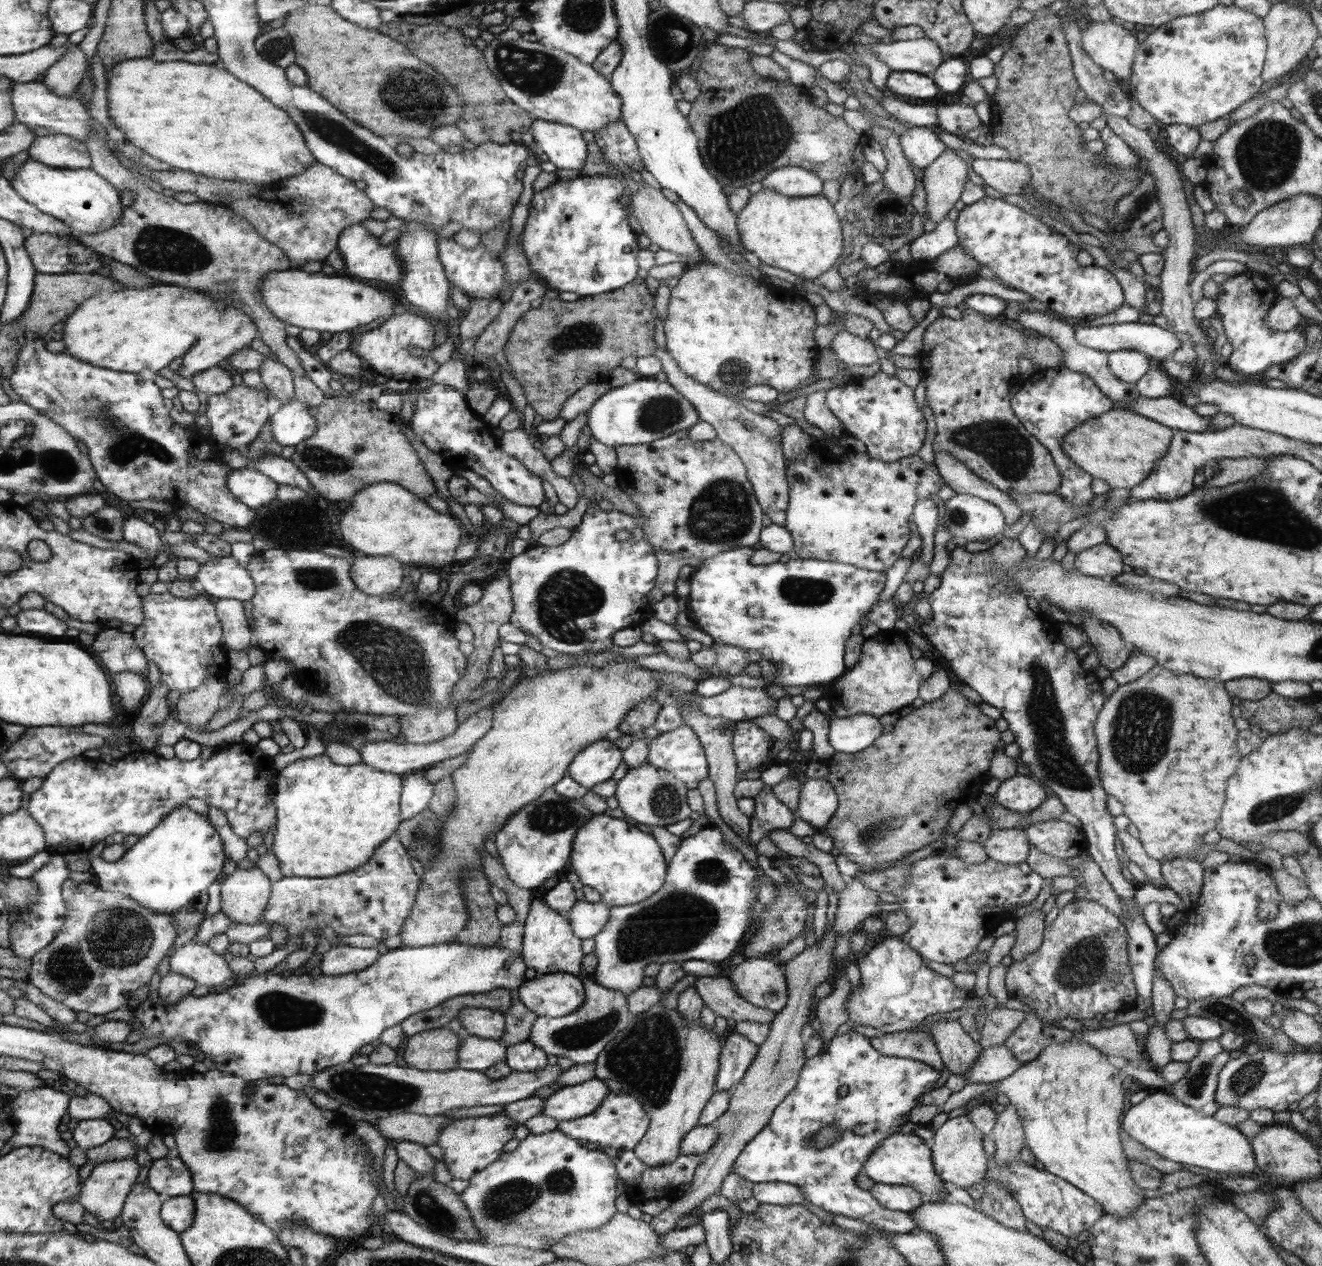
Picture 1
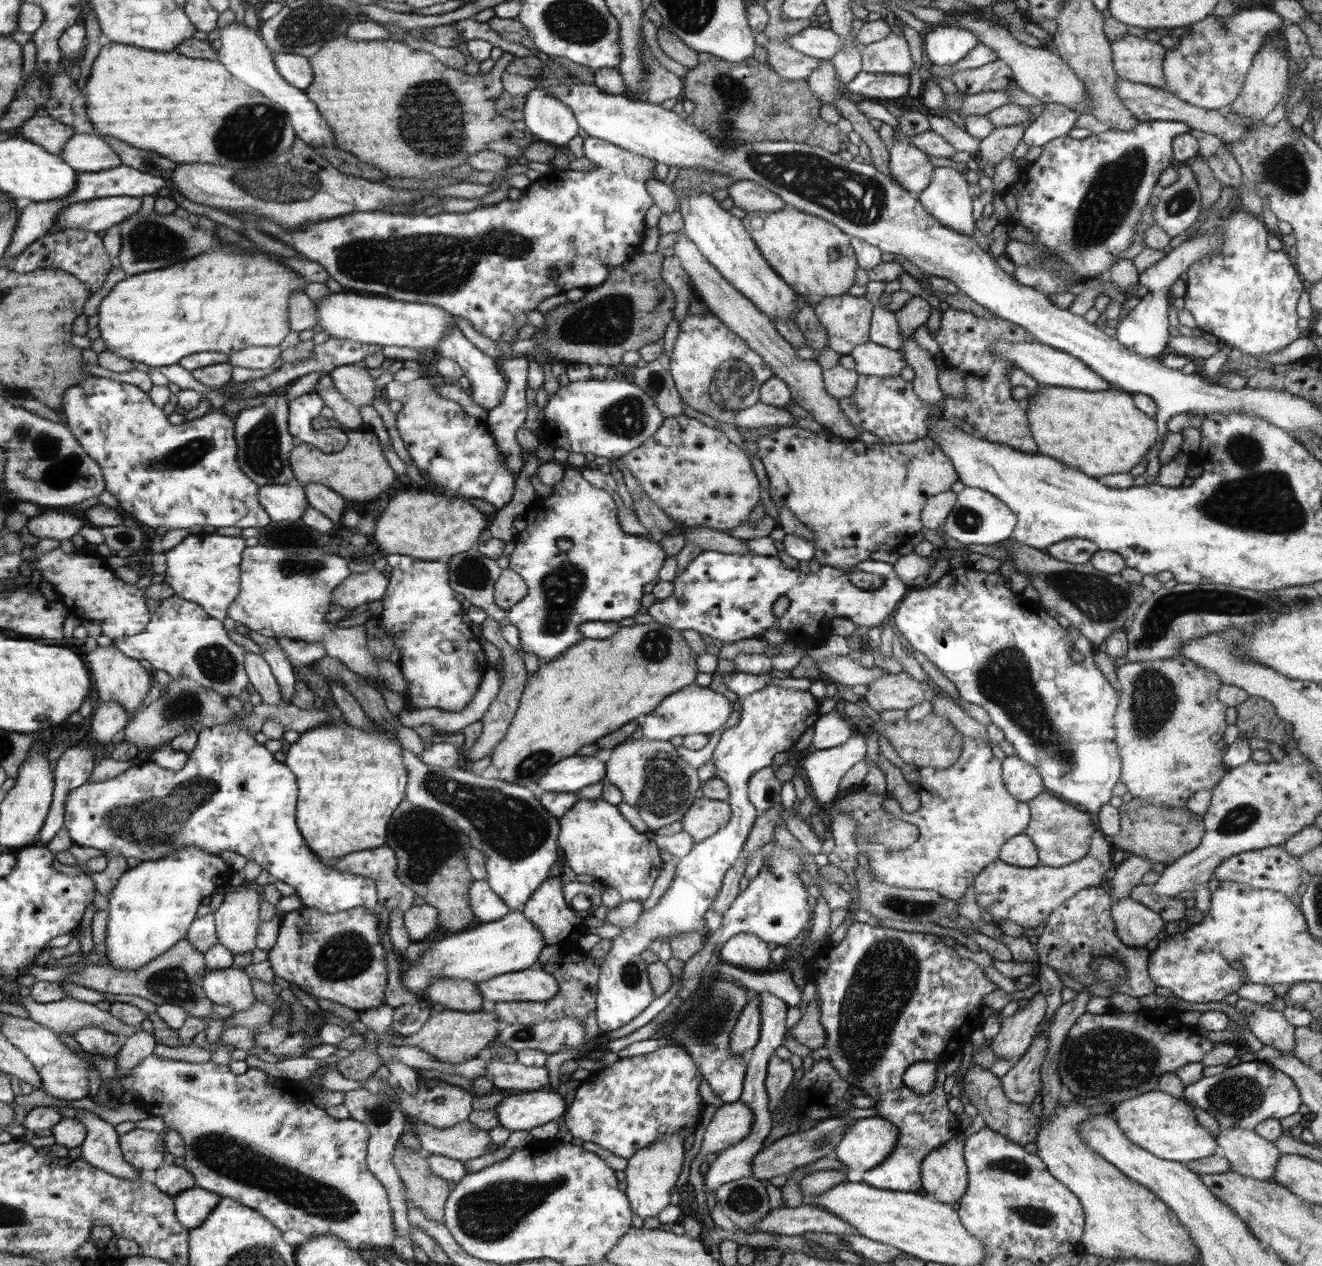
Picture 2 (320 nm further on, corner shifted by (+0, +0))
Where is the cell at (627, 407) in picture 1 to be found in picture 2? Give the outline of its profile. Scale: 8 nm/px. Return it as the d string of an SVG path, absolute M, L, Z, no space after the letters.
M611 376L604 380L590 379L570 381L566 386L561 386L556 393L547 398L543 408L544 428L547 438L554 441L555 446L564 448L568 452L586 455L592 453L596 457L609 460L623 458L632 450L639 449L656 430L664 419L662 410L655 405L655 399L646 391L640 390L635 383L628 382L620 376Z

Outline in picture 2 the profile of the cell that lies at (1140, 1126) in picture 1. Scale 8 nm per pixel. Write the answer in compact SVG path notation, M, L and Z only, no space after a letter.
M1154 1090L1113 1105L1110 1115L1122 1132L1140 1148L1164 1160L1187 1164L1190 1161L1219 1153L1216 1136L1212 1136L1195 1117L1193 1106L1183 1098Z

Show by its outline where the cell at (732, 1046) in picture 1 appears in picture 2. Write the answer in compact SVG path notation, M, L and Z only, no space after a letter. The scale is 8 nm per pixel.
M752 995L752 1002L748 1001L748 1010L744 1011L744 1018L739 1022L731 1033L732 1056L742 1056L753 1050L759 1043L762 1034L761 998Z

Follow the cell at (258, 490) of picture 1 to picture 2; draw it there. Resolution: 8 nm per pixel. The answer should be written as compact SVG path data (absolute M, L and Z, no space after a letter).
M297 483L259 486L259 501L271 520L298 520L308 509L307 494Z

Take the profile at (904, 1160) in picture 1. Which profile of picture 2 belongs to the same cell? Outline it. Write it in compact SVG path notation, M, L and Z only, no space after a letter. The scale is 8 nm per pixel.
M868 1117L852 1121L835 1148L837 1157L848 1170L870 1170L893 1153L899 1140L899 1128L888 1119Z

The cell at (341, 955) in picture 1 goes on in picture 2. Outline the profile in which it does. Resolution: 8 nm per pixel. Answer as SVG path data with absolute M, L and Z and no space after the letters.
M305 907L286 913L280 922L277 942L268 951L267 961L272 965L275 977L296 984L300 990L314 998L324 998L355 1011L378 1008L384 1002L384 988L388 980L386 970L386 948L380 944L378 934L380 918L368 908L356 908L338 914L329 914Z

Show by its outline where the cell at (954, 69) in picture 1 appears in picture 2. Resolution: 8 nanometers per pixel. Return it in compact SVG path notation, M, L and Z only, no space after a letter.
M931 26L923 33L925 62L938 66L961 61L979 42L974 32L957 26Z

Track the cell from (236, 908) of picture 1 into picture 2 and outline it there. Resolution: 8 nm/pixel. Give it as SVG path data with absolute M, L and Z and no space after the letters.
M242 885L238 891L225 893L224 902L213 913L216 937L232 954L250 953L258 946L262 901L262 894Z

